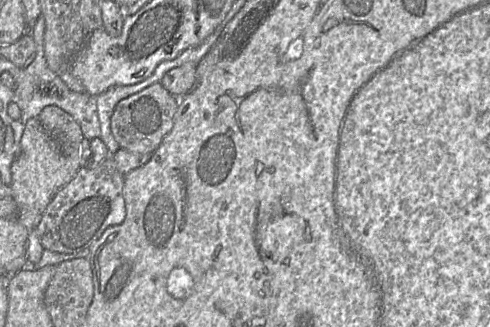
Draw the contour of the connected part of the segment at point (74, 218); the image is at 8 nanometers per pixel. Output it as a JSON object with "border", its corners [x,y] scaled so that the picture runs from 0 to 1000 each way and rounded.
{"border":[[[227,477],[188,514],[163,511],[149,547],[110,596],[69,700],[88,758],[157,774],[182,758],[216,697],[247,685],[257,661],[253,538]]]}

